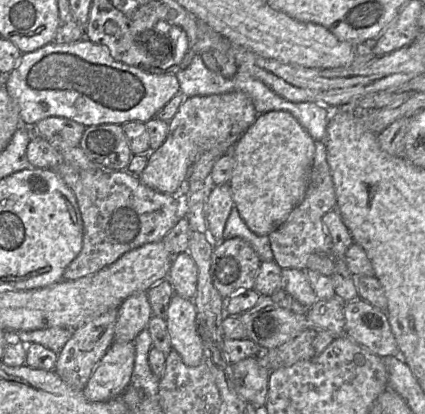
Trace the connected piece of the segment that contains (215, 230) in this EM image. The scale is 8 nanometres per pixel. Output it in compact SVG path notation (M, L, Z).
M229 183L212 186L206 202L205 217L214 246L224 241L224 228L233 207L234 201Z

